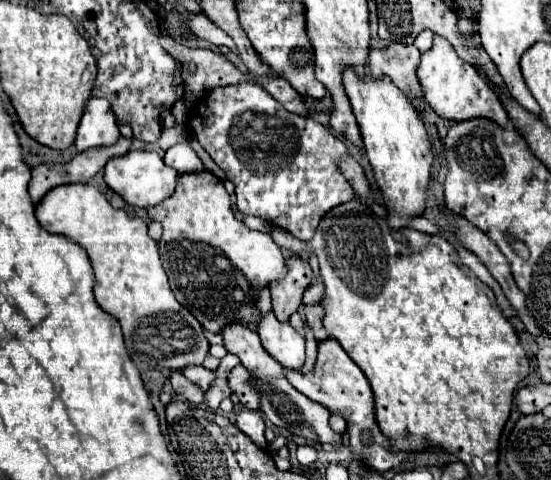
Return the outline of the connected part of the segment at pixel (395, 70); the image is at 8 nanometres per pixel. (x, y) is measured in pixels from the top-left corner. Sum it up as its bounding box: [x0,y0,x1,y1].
[371,43,423,109]

